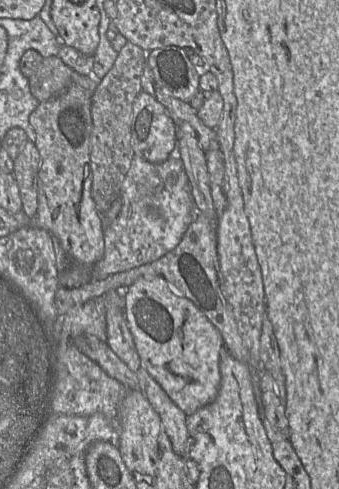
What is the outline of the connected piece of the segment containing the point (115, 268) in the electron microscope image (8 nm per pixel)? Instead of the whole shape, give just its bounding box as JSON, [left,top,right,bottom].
[92,155,195,280]

